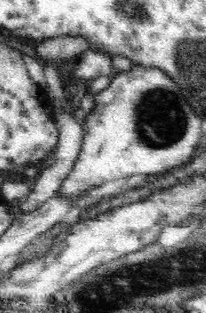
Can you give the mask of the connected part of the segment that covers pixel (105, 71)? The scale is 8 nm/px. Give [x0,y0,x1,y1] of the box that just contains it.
[74,50,117,83]

